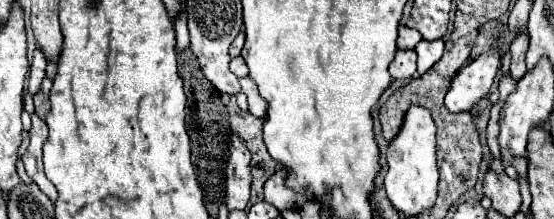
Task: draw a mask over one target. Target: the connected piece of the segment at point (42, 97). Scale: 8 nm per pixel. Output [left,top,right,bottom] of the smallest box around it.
[34,78,52,120]

